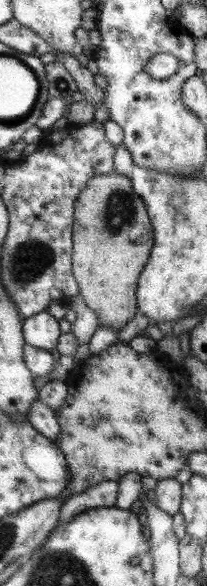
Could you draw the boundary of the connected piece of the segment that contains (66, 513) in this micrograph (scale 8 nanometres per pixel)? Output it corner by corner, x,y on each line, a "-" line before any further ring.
102,481
89,489
75,494
62,503
58,523
72,521
74,516
86,512
88,509
114,506
114,499
118,489
116,481

